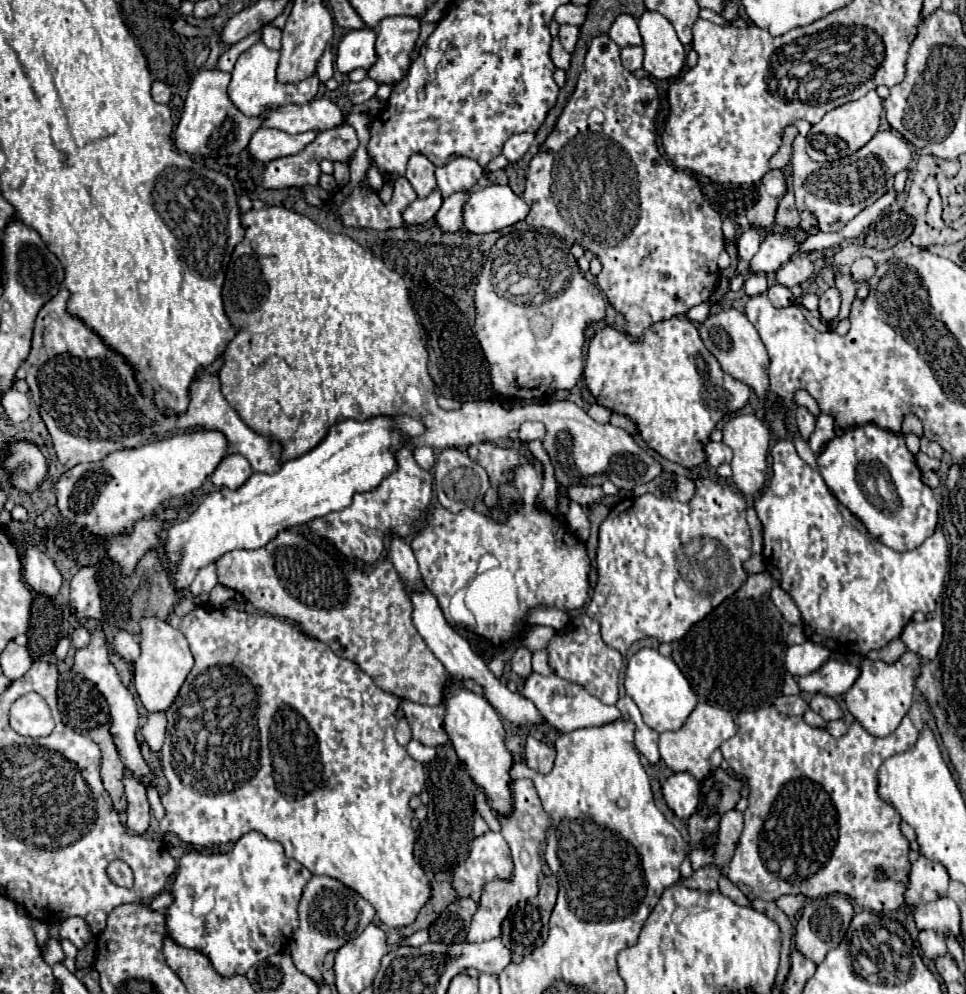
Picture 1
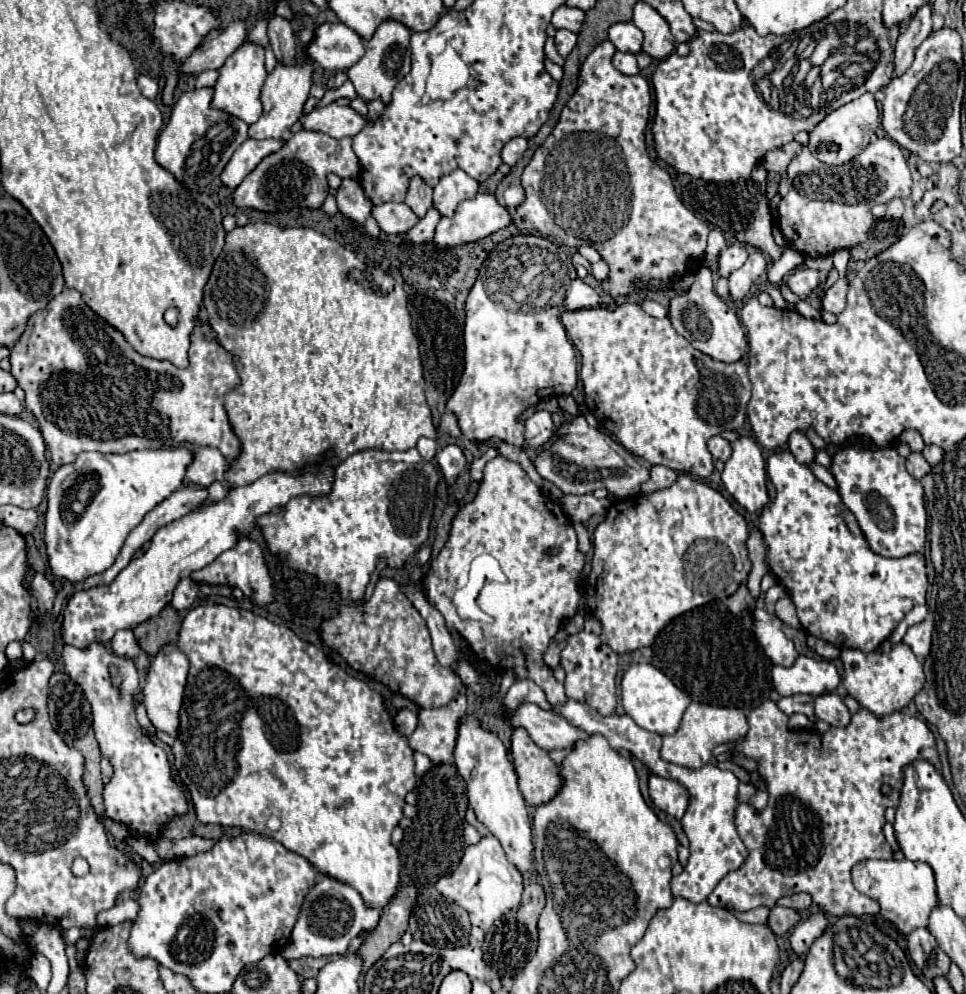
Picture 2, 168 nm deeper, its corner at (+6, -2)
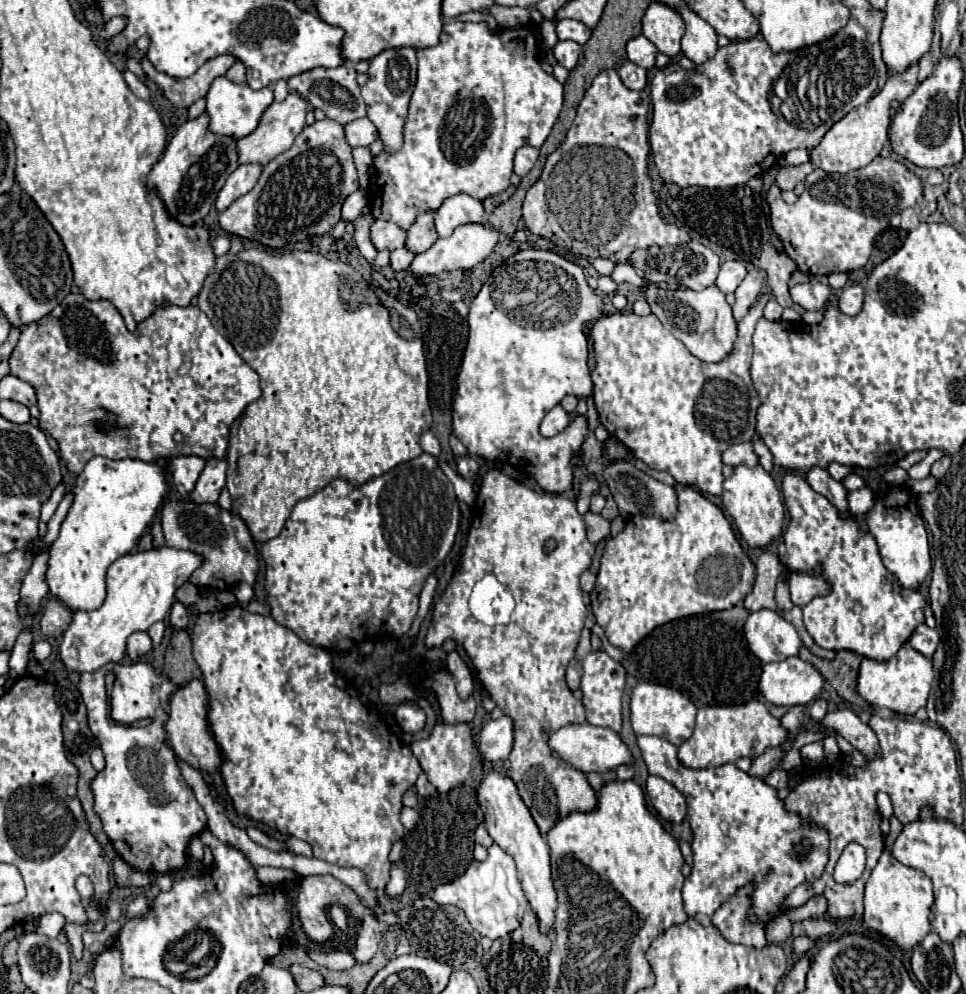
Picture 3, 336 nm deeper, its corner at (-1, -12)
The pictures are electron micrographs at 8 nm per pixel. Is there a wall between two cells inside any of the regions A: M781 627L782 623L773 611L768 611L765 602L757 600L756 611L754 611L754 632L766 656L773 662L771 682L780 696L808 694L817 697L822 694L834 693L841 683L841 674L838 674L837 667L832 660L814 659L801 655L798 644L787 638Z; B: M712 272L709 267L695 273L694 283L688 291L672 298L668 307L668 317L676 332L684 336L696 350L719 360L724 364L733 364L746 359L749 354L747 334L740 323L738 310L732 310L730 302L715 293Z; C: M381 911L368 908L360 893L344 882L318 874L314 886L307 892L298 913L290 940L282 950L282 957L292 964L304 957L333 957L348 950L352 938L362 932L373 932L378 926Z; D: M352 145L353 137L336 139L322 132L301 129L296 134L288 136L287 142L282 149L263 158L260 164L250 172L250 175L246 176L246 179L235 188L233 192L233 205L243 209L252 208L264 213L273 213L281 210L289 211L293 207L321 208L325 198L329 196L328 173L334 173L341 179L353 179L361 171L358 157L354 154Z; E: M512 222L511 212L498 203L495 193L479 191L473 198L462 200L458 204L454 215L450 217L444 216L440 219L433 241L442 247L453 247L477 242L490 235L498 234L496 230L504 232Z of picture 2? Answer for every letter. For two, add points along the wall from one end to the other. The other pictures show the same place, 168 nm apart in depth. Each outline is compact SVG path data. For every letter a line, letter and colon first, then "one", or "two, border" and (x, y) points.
A: two, border (800, 654), (788, 667), (777, 664), (773, 665)
B: one
C: one
D: one
E: one

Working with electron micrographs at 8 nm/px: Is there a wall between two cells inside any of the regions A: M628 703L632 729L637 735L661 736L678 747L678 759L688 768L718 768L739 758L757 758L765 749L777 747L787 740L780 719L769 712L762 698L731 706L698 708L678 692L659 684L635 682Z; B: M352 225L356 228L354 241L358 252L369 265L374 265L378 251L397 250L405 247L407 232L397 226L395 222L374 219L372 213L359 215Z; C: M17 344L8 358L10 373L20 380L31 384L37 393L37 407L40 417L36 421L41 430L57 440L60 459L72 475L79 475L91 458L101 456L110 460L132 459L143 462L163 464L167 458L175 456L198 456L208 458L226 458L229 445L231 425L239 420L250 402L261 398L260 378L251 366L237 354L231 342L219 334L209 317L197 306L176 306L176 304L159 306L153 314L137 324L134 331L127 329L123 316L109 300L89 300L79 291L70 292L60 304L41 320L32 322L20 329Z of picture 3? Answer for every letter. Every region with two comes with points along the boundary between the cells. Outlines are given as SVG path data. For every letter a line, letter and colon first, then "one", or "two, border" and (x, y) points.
A: two, border (698, 709), (692, 733), (678, 747)
B: two, border (374, 219), (369, 224), (368, 233), (369, 240), (378, 250)
C: one

